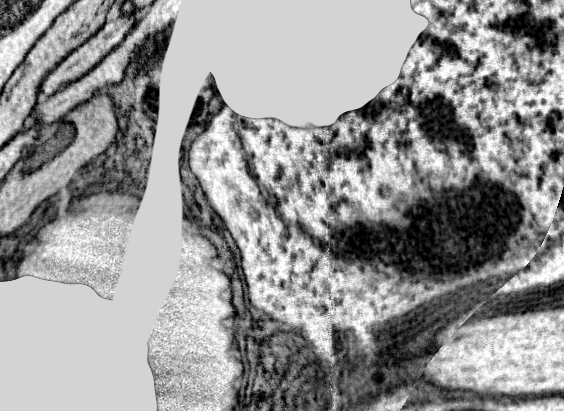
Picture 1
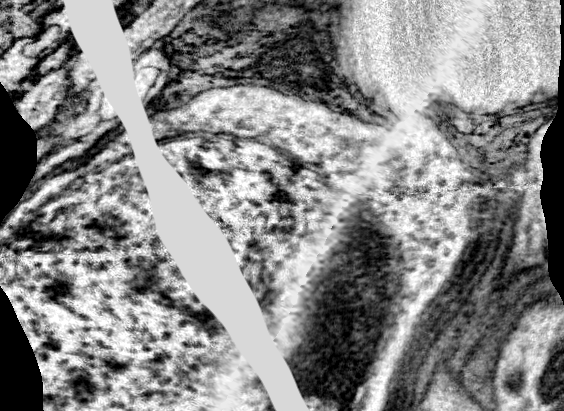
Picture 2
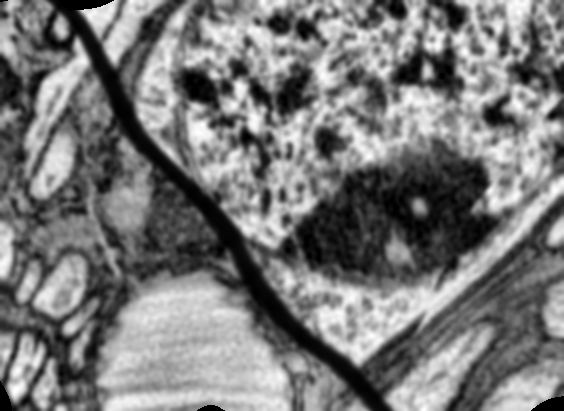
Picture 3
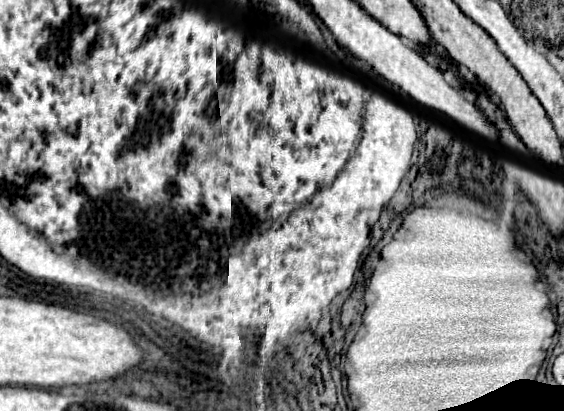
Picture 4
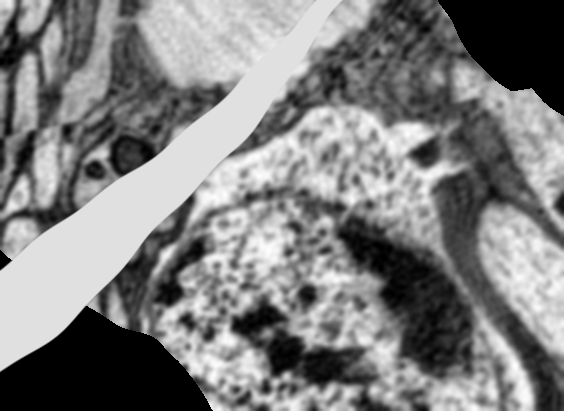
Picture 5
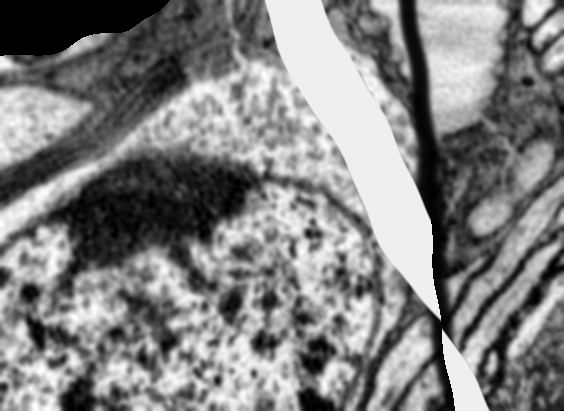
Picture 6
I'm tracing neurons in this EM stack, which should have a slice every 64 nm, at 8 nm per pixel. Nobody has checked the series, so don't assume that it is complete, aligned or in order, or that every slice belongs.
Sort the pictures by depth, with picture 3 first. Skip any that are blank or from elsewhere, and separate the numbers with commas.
3, 2, 6, 4, 1, 5

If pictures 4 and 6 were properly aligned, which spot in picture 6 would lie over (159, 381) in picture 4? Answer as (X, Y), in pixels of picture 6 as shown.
(121, 71)

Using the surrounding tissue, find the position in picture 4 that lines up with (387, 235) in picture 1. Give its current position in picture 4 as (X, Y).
(218, 239)

